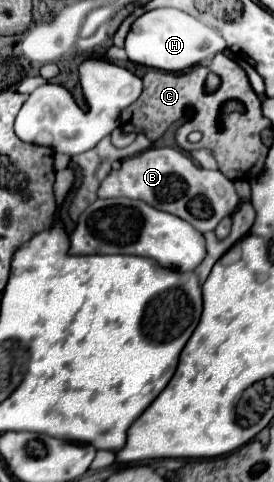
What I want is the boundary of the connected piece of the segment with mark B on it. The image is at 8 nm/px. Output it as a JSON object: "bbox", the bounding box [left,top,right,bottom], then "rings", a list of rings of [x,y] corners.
{"bbox":[98,148,240,232],"rings":[[[148,148],[136,156],[122,160],[118,170],[112,170],[98,188],[98,198],[132,198],[142,200],[158,210],[174,214],[196,230],[210,232],[222,218],[232,216],[240,204],[234,182],[220,170],[206,170],[194,164],[194,160],[174,148]]]}

